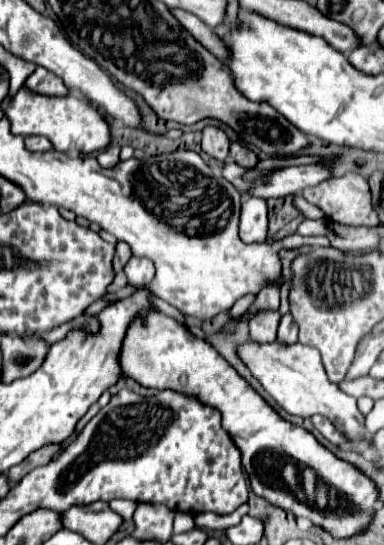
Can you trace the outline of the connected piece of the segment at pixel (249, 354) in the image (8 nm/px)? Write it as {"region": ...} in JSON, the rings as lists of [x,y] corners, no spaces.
{"region":[[[248,341],[238,349],[242,361],[248,365],[252,375],[262,383],[262,387],[274,397],[274,401],[292,415],[312,417],[316,413],[328,417],[348,441],[366,441],[368,435],[364,431],[364,415],[360,413],[356,399],[342,393],[338,385],[330,383],[326,371],[320,361],[320,353],[314,347],[294,343],[290,347],[280,343],[258,345]]]}

